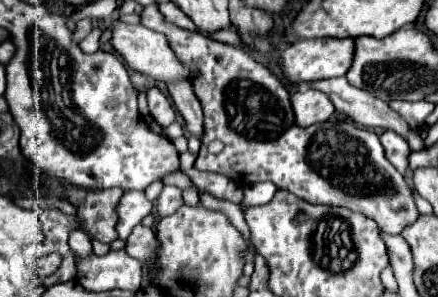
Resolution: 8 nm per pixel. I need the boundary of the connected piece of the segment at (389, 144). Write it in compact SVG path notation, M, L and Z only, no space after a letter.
M385 130L381 134L381 144L385 148L387 160L403 174L407 170L407 156L411 154L411 148L405 142L405 138L401 138L399 134L395 134L393 130Z

